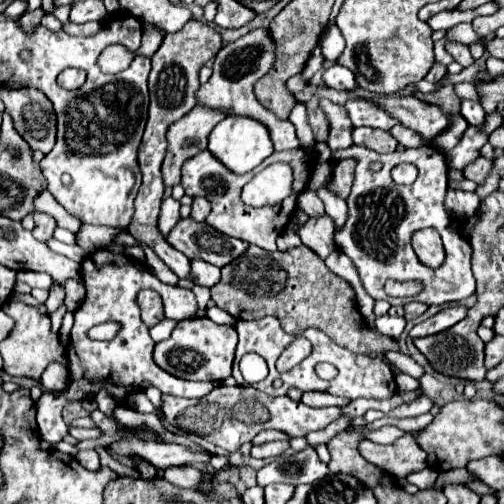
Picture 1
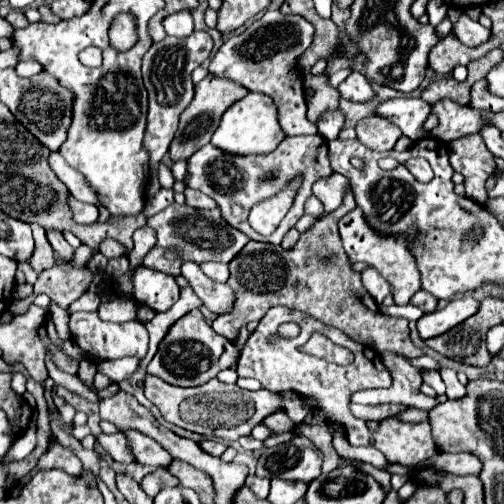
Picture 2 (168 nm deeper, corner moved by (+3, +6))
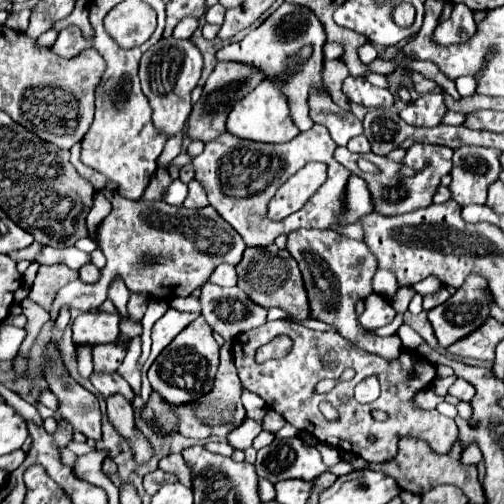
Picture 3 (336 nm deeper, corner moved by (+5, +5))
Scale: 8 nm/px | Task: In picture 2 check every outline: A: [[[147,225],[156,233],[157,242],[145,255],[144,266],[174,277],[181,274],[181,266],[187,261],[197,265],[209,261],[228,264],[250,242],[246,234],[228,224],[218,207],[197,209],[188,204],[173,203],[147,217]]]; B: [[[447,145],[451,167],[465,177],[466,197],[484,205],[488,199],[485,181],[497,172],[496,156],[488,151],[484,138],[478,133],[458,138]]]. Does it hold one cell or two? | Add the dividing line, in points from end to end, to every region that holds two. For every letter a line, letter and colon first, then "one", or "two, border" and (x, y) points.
A: one
B: one

